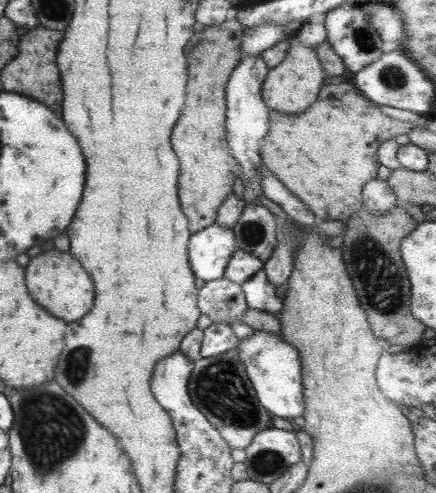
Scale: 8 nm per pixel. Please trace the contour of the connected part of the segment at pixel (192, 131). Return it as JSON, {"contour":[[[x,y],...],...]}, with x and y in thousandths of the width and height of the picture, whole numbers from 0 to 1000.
{"contour":[[[530,34],[493,53],[466,53],[456,65],[429,83],[422,95],[424,124],[429,132],[429,164],[424,205],[415,237],[406,241],[397,266],[392,266],[392,298],[411,323],[411,363],[406,363],[406,396],[420,436],[429,440],[431,467],[440,475],[461,462],[493,450],[498,424],[532,385],[539,359],[553,359],[553,339],[544,327],[525,314],[525,298],[518,290],[518,209],[514,195],[516,170],[530,144],[544,136],[550,124],[548,89],[553,89],[560,55]]]}

